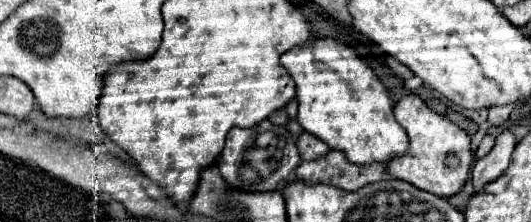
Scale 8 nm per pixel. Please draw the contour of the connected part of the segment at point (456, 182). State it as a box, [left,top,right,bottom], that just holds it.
[386,95,472,197]

